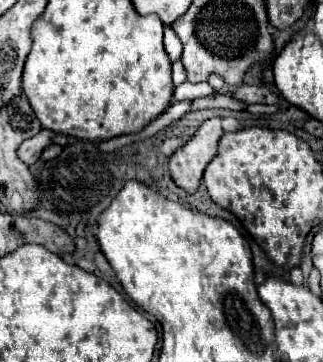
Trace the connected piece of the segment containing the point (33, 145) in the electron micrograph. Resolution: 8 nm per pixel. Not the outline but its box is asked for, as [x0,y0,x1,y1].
[18,130,52,166]

